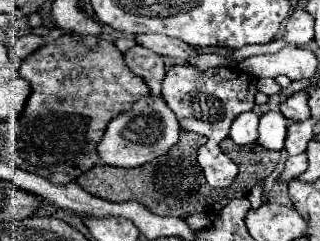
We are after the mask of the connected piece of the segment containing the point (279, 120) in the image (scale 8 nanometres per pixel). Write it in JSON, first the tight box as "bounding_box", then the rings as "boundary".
{"bounding_box":[259,111,287,151],"boundary":[[[267,111],[259,123],[259,145],[267,151],[283,151],[287,119],[279,111]]]}

